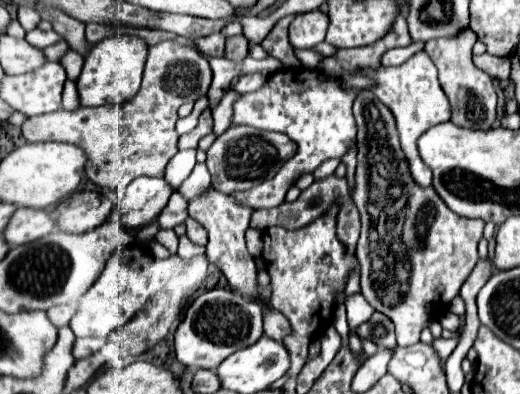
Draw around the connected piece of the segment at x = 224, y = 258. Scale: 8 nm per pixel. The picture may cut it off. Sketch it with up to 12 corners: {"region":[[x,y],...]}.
{"region":[[214,188],[190,204],[208,232],[208,262],[266,308],[244,244],[252,208]]}

